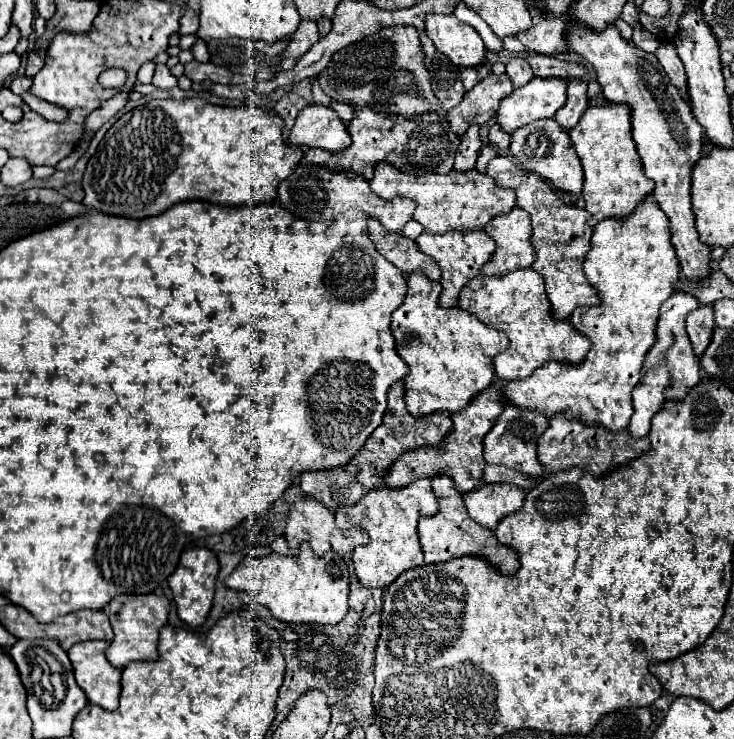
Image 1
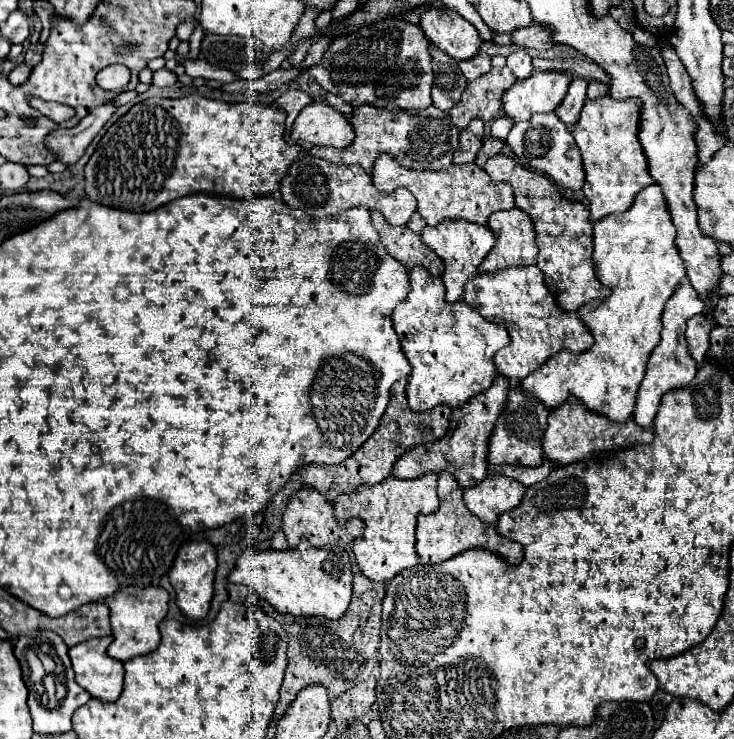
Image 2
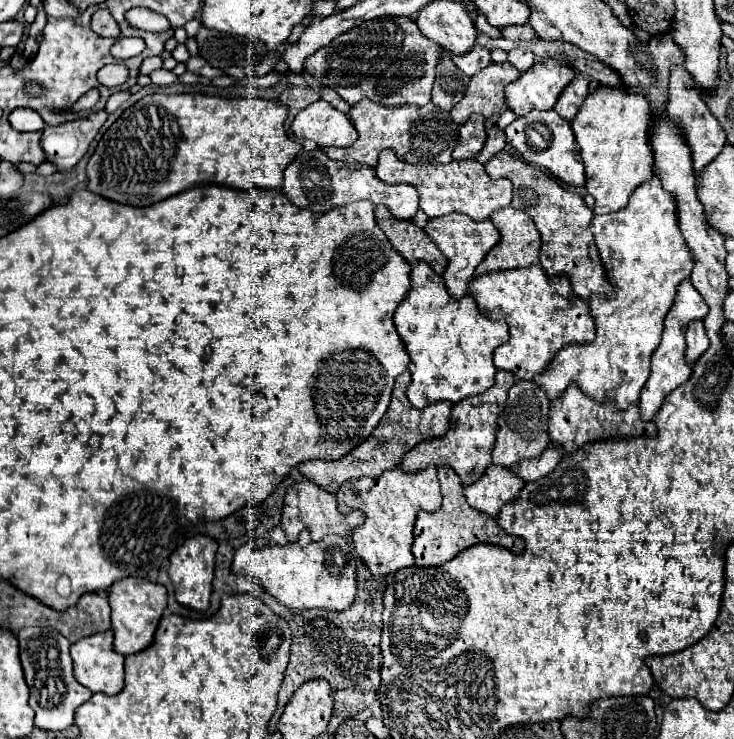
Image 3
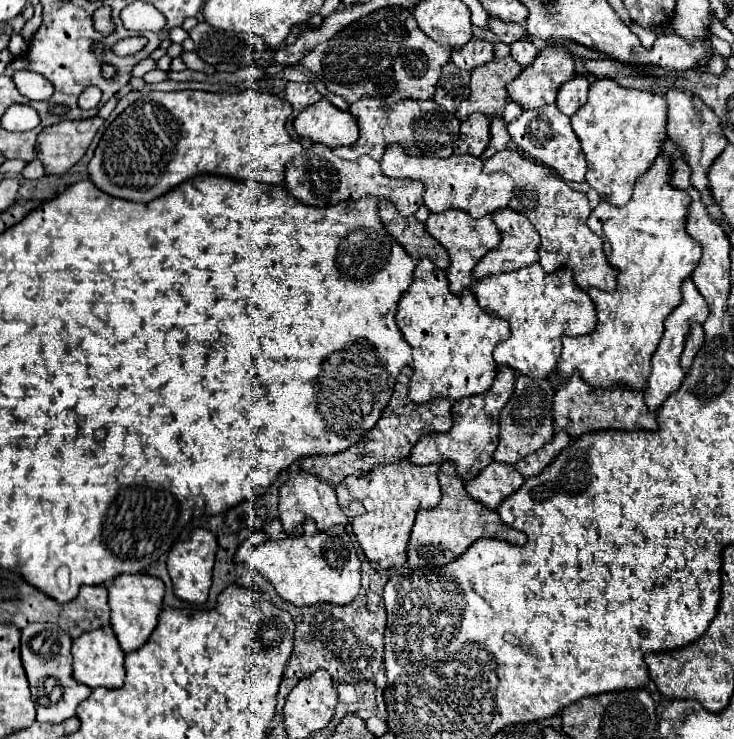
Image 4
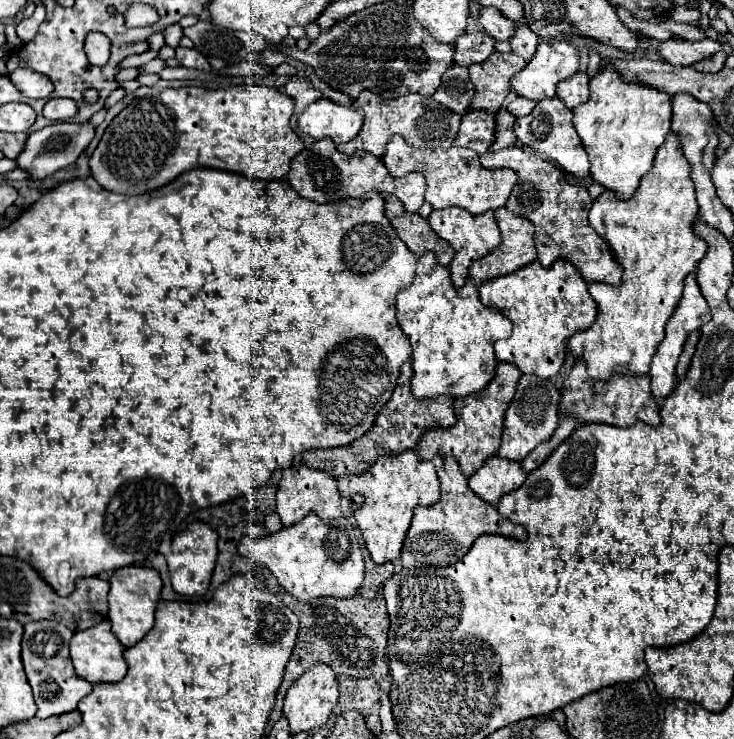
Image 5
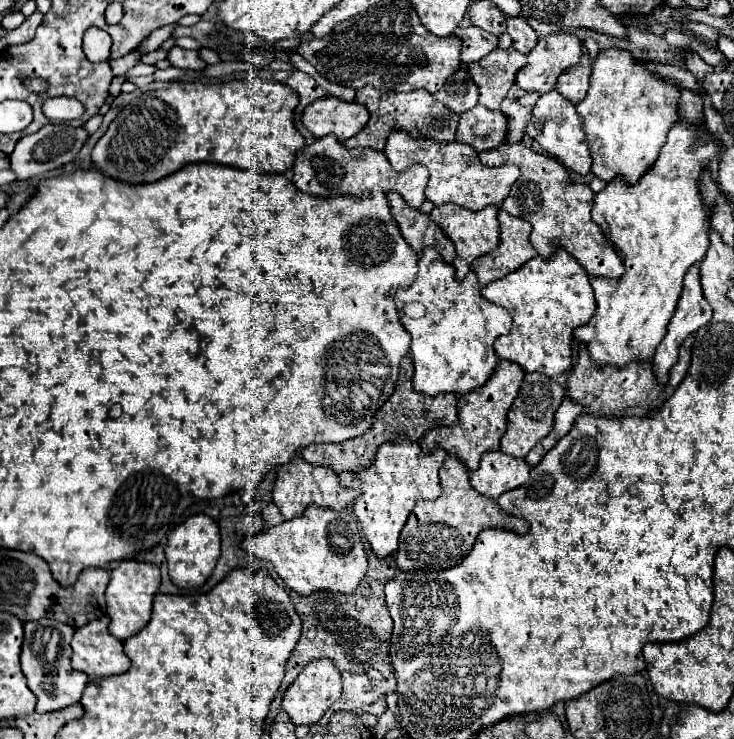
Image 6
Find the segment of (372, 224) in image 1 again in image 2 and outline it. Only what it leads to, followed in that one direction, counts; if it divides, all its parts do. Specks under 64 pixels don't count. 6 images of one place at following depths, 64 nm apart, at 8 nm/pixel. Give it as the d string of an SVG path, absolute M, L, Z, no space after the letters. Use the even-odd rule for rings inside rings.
M370 212L370 218L380 236L380 242L392 258L396 258L408 270L412 270L414 266L424 266L432 276L442 276L444 264L440 262L440 258L436 258L436 254L432 254L432 250L424 248L420 236L416 236L406 226L388 226L382 214Z

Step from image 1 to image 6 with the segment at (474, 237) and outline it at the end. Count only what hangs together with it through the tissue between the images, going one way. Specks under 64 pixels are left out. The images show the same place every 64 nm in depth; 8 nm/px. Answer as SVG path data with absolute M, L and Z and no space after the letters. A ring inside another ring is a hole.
M450 204L450 206L436 206L432 212L430 212L430 218L434 220L434 224L438 224L442 228L442 232L454 242L456 246L456 252L458 256L454 258L452 266L456 270L456 278L464 278L468 272L470 272L470 264L474 262L474 258L478 256L484 256L488 252L492 252L496 246L498 246L498 208L494 206L486 206L484 210L480 212L470 212L470 210L464 210L456 204Z

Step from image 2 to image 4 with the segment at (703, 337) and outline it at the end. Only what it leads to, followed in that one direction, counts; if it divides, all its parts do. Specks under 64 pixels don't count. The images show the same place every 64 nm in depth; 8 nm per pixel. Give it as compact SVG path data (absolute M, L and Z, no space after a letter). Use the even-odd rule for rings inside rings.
M694 324L686 336L686 346L684 346L684 352L682 352L682 358L680 358L680 364L682 368L688 372L690 366L692 366L692 360L694 356L698 354L698 350L704 346L704 330L702 330L702 324Z

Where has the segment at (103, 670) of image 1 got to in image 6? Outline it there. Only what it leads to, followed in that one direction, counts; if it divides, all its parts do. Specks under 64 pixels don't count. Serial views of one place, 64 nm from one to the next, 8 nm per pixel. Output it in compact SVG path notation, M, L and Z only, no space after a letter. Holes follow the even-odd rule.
M108 616L90 622L74 632L72 668L88 674L90 680L124 674L130 668L130 658L122 650L122 642L108 632Z

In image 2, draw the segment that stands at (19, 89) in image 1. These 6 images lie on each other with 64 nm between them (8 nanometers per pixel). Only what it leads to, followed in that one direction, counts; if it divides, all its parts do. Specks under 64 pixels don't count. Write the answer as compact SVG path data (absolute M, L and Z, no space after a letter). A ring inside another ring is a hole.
M18 64L18 66L14 68L14 72L8 76L8 80L10 80L12 86L20 86L20 84L24 84L24 82L28 80L28 76L30 76L28 66L26 66L26 64Z

